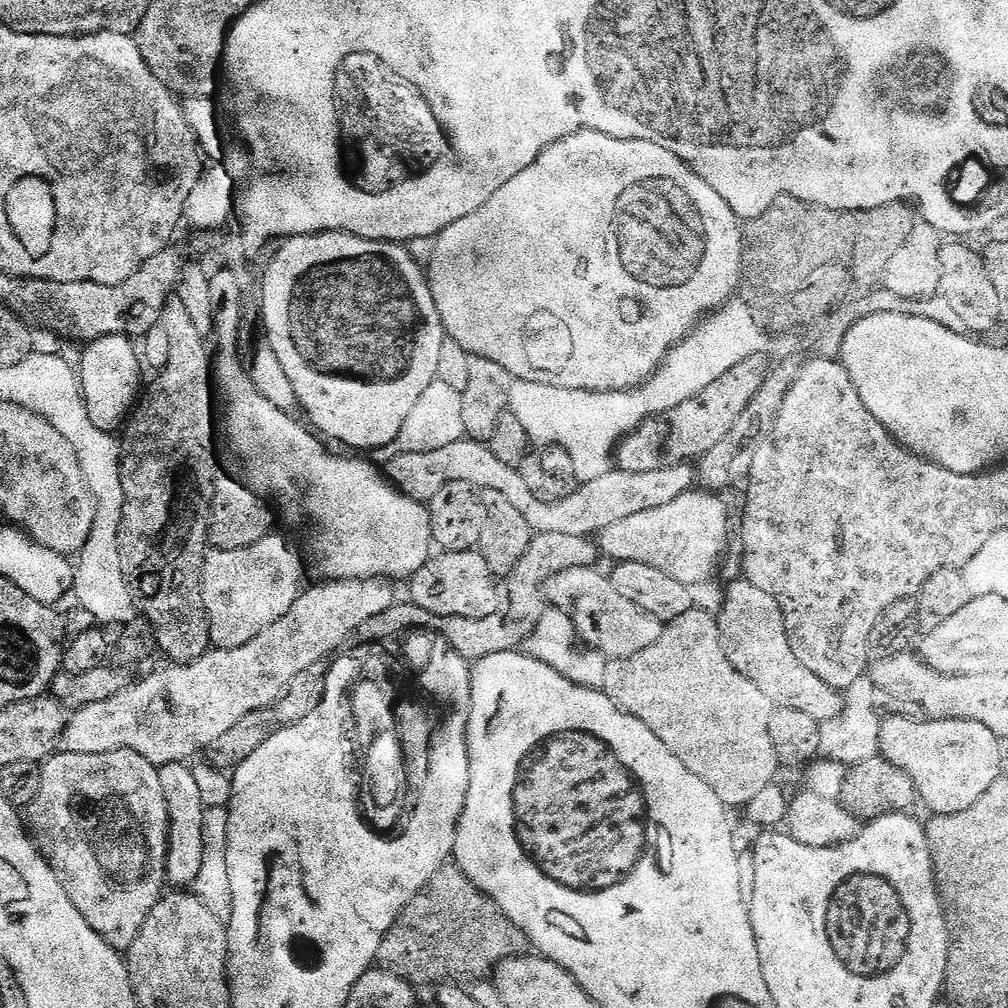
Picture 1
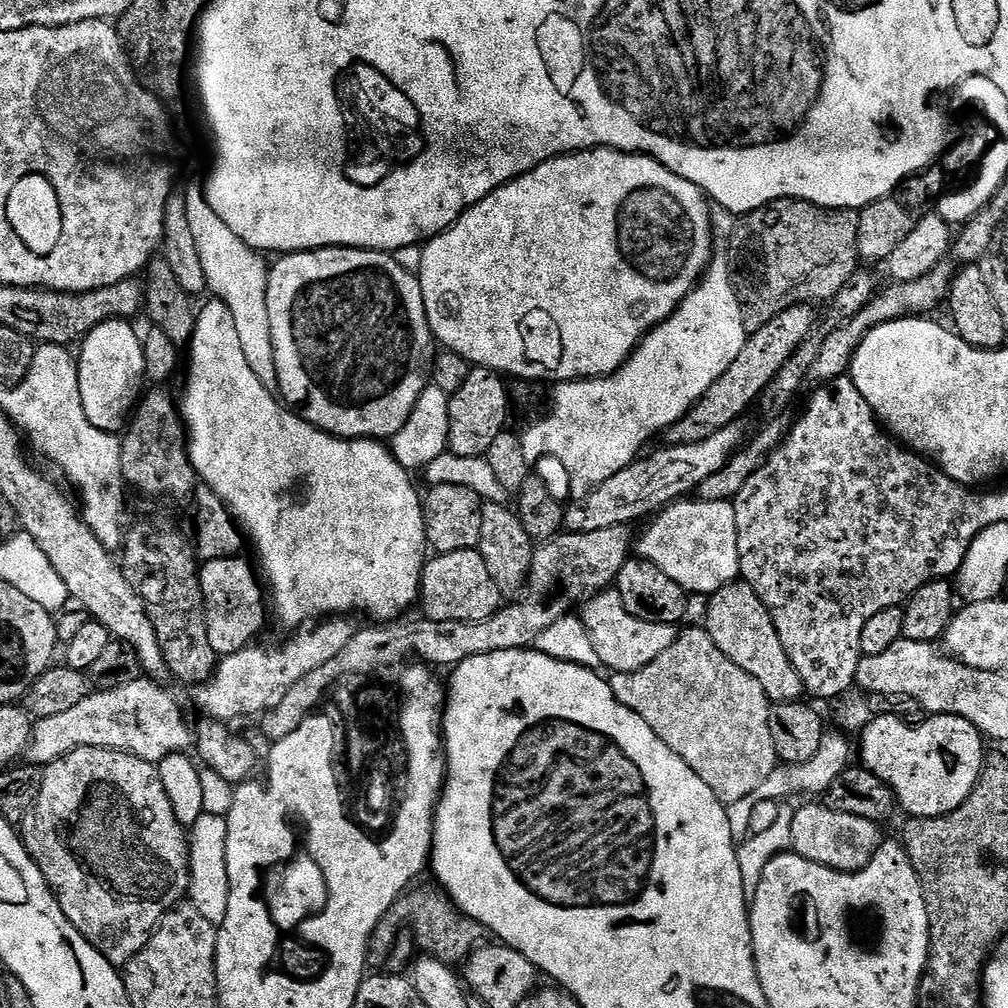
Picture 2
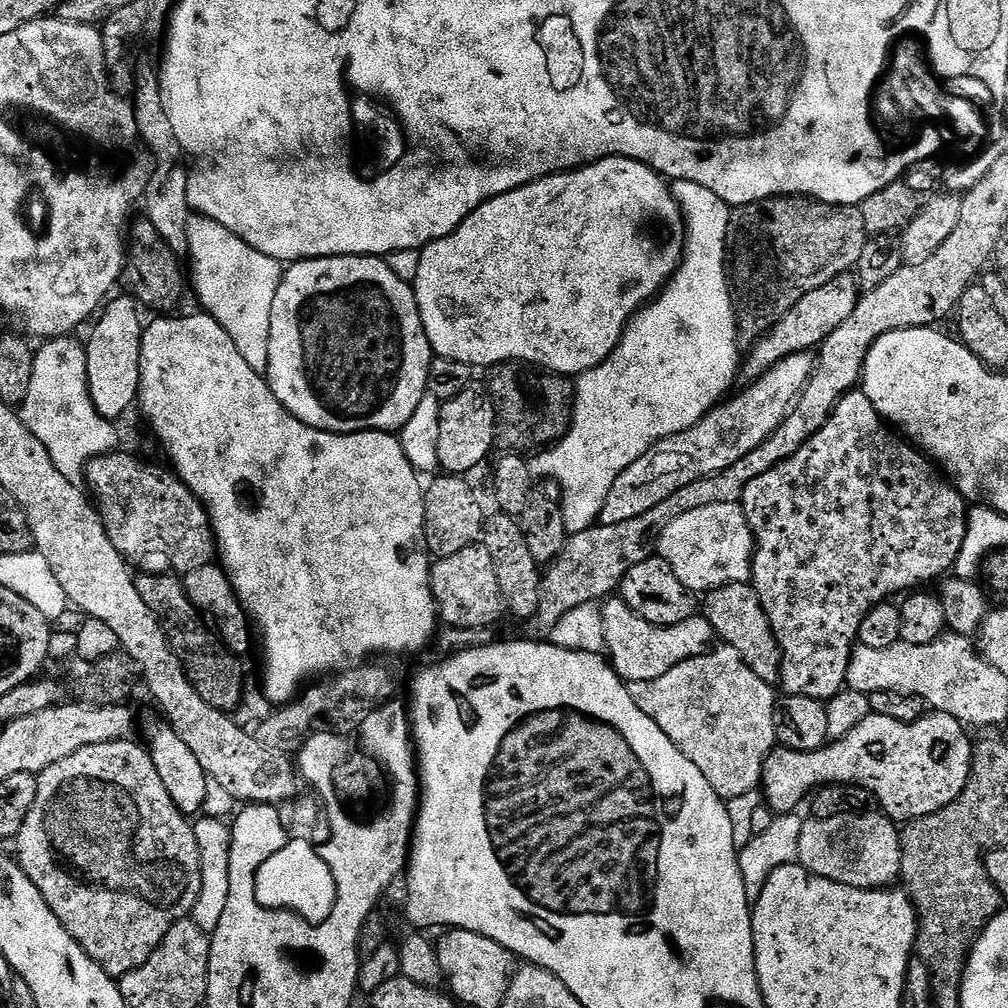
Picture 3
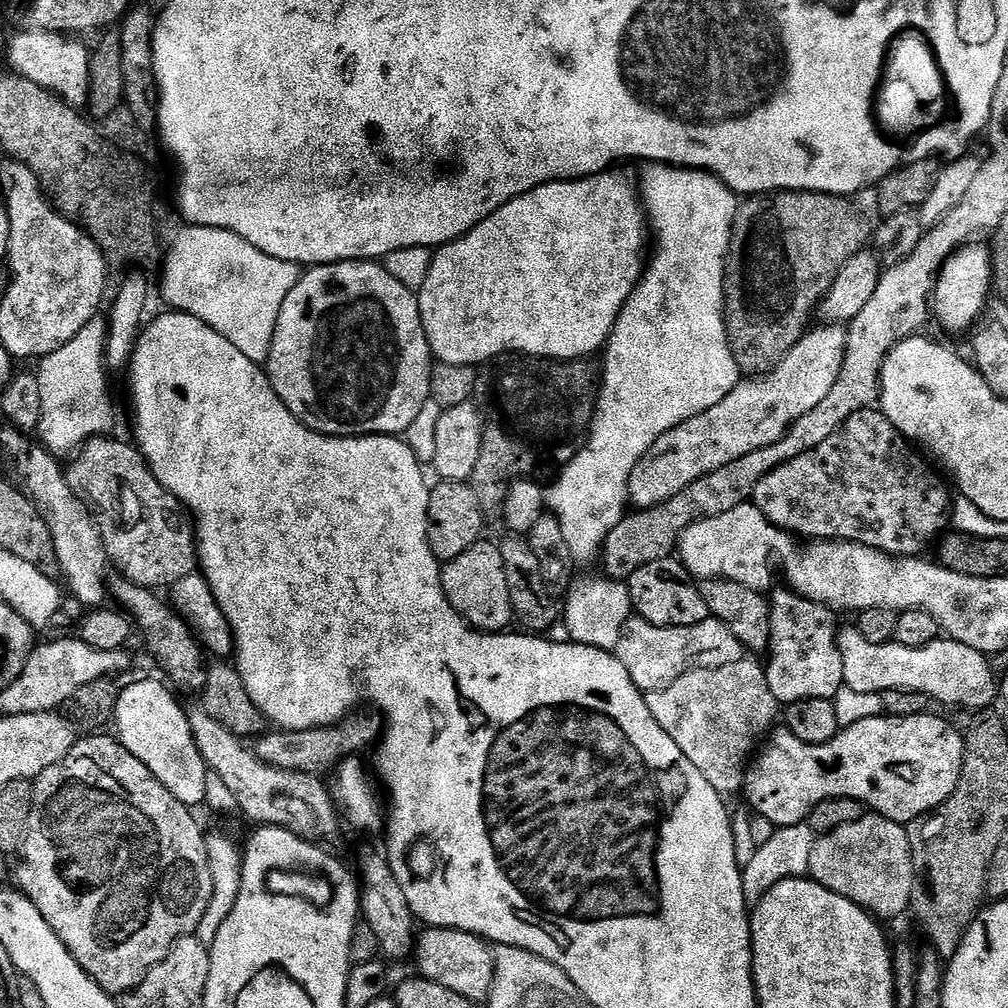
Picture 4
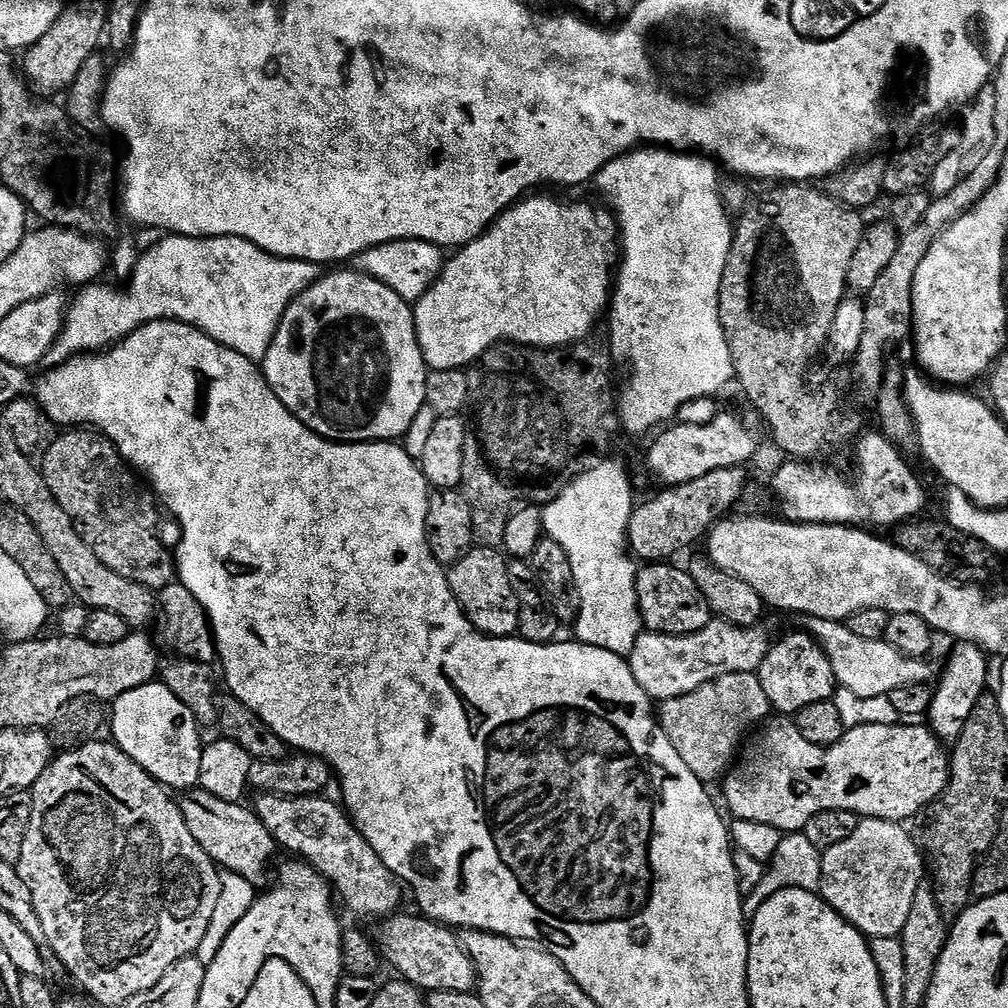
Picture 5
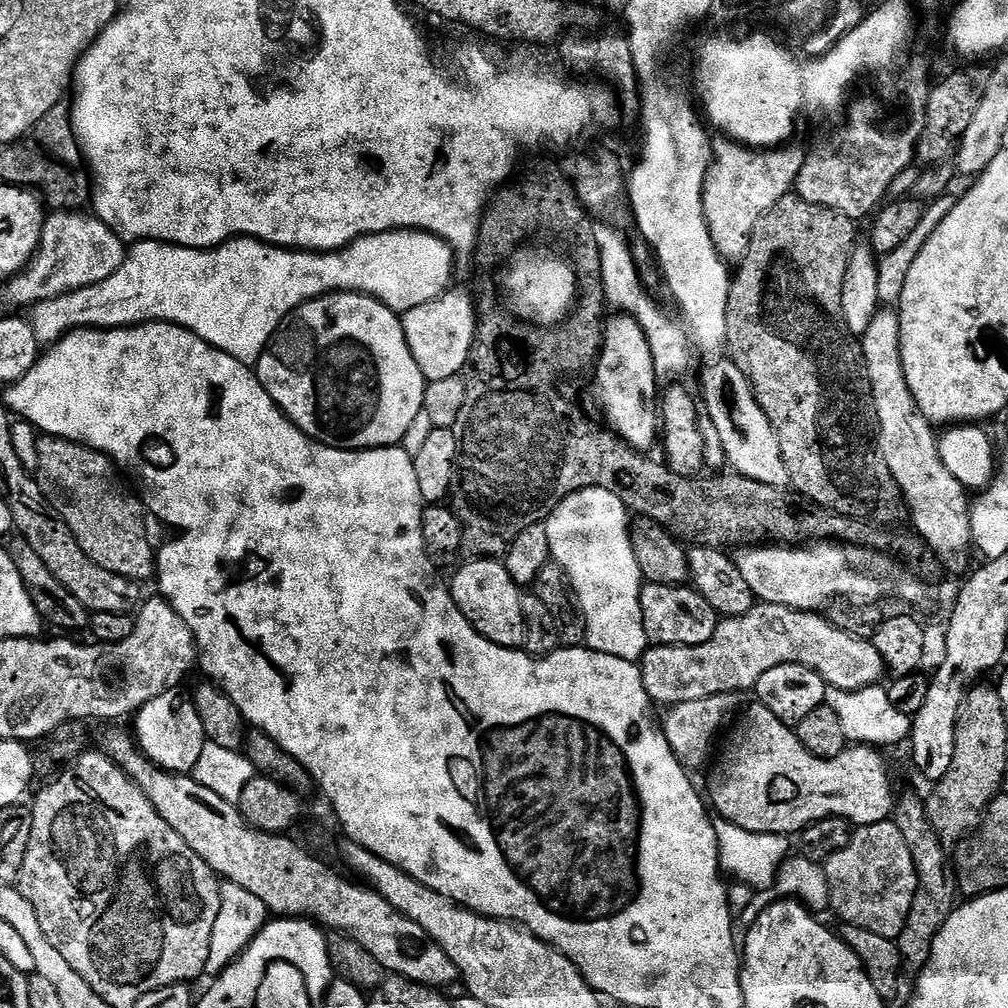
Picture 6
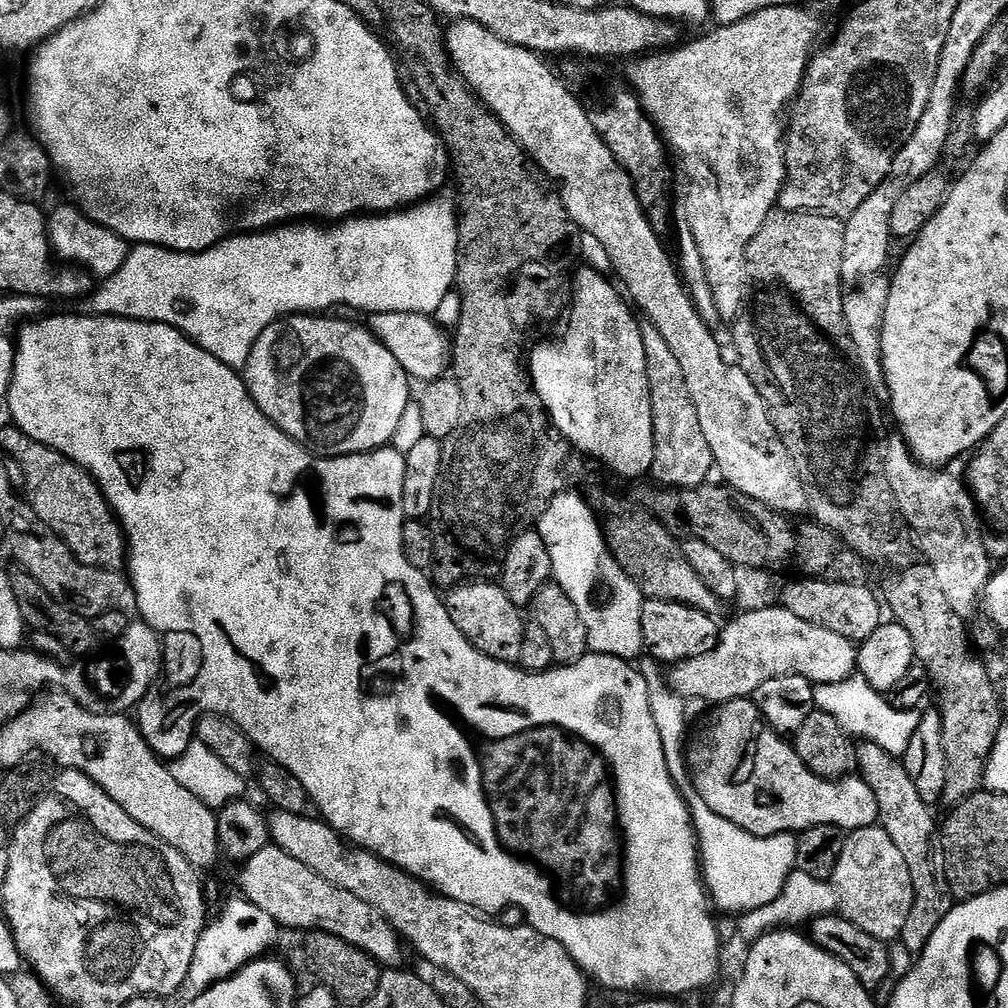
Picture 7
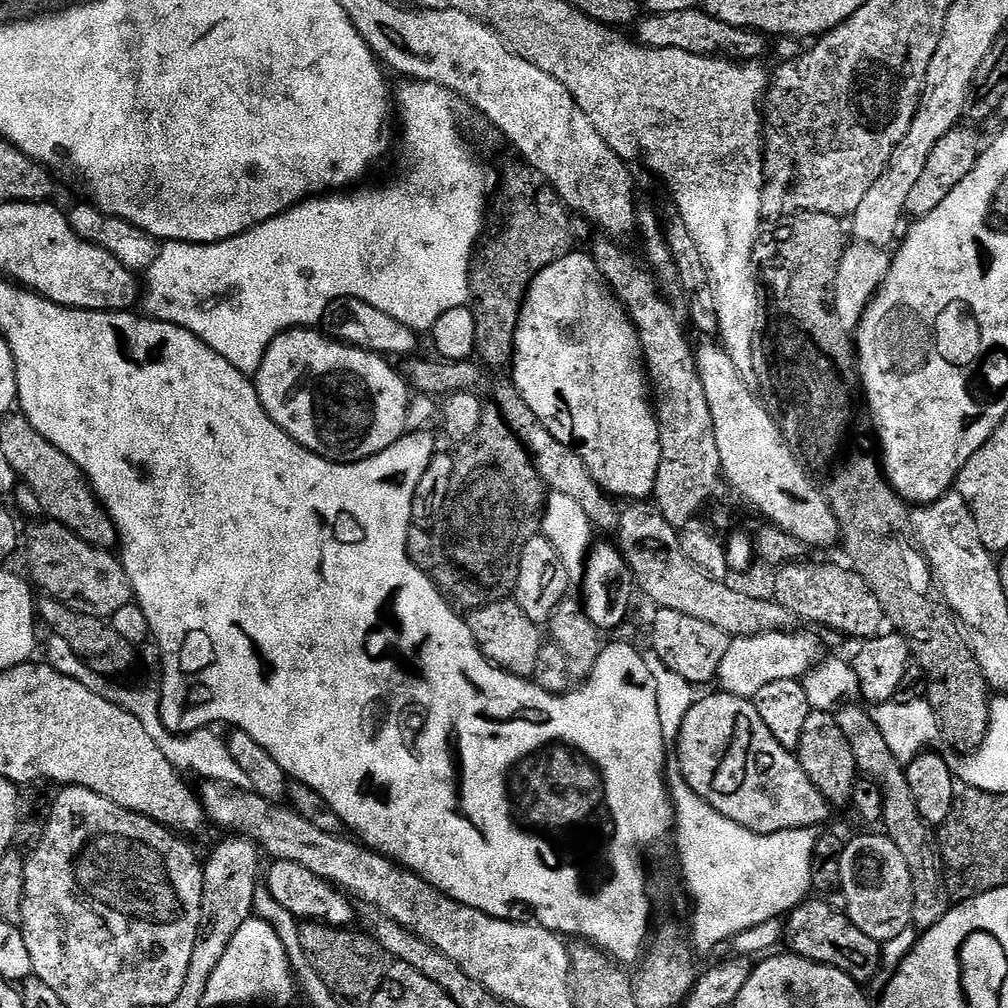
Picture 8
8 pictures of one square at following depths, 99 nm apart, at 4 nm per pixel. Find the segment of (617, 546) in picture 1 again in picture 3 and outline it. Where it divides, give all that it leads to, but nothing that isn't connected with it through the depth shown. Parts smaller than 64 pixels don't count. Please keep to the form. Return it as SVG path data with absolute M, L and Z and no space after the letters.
M722 502L718 506L702 506L698 510L690 510L690 514L682 514L682 518L674 518L674 522L670 522L670 526L666 526L666 530L662 530L660 535L660 543L658 545L658 554L666 562L670 562L670 567L674 570L674 574L678 574L678 579L682 581L682 586L686 586L690 591L697 594L707 594L713 588L721 588L727 584L747 584L752 579L752 553L754 551L754 537L752 530L748 525L748 519L740 504L731 504L730 502Z

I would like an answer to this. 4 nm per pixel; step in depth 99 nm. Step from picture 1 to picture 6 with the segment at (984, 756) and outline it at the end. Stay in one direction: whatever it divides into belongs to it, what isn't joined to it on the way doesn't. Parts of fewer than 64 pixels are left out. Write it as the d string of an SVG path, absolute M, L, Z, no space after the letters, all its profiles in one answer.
M753 703L748 716L743 716L739 717L740 725L733 730L732 741L721 754L708 780L707 795L714 812L716 807L715 815L719 819L728 820L734 826L742 826L742 830L788 836L803 832L815 820L831 816L841 816L843 820L851 820L853 825L863 826L877 824L893 815L898 796L892 793L892 780L888 777L888 764L884 761L883 751L872 746L849 746L834 758L818 758L810 754L810 750L802 746L795 731L774 718L766 706Z

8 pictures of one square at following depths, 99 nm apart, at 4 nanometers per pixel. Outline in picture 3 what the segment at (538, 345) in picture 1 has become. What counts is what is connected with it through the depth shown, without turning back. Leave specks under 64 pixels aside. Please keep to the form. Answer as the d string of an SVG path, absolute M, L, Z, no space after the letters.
M607 156L606 159L587 164L584 168L543 176L526 186L490 198L485 204L478 206L478 210L469 214L462 226L458 226L458 230L419 249L411 285L418 302L418 314L422 314L426 338L437 357L469 364L476 370L488 370L497 364L523 362L541 370L575 378L581 372L597 368L616 349L629 320L663 292L669 280L680 269L680 263L684 261L685 239L684 212L669 181L640 160L631 160L625 156Z

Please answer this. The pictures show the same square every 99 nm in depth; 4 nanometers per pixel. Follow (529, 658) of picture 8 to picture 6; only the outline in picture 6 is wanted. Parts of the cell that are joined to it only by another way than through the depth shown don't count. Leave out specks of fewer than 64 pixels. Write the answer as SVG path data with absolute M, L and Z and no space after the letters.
M472 558L464 564L450 579L450 591L458 610L490 642L503 648L519 649L524 642L526 626L522 607L519 605L522 593L521 585L510 578L503 559Z

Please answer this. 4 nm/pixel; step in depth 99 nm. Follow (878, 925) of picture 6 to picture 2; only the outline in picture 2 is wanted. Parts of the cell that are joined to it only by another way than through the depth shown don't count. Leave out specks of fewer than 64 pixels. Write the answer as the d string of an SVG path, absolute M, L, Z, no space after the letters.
M824 802L800 804L794 814L791 851L810 862L825 864L840 872L857 872L867 866L879 850L882 843L880 828L881 825L875 820L842 814Z

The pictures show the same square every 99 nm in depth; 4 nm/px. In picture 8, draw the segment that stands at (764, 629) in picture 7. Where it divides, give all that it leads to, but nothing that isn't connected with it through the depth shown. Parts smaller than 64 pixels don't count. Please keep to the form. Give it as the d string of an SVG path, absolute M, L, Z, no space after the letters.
M797 630L763 632L753 636L735 637L728 645L726 658L722 658L718 673L718 684L732 696L755 698L762 686L779 680L800 680L808 669L821 659L822 644L812 636L803 636Z

